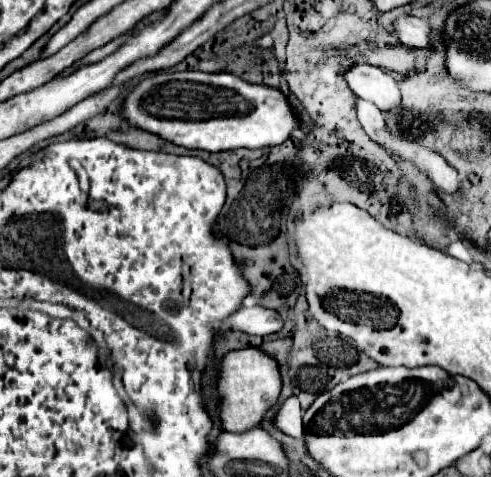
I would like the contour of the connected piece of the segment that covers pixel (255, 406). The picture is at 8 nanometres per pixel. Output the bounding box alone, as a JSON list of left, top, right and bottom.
[219,348,281,432]

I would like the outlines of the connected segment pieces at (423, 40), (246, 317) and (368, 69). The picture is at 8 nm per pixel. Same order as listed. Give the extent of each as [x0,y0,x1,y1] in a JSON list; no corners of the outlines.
[[395,16,435,50],[225,304,283,336],[345,64,401,112]]

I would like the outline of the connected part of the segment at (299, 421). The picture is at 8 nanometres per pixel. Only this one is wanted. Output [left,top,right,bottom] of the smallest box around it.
[275,396,305,436]

